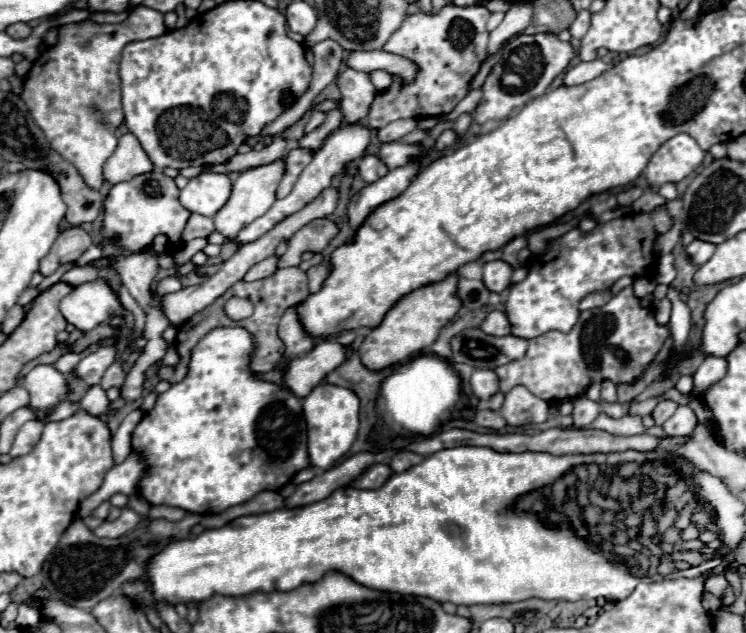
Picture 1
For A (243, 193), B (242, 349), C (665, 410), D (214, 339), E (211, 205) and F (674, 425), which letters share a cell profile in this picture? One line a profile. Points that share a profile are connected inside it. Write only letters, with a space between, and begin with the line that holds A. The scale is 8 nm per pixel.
A
B D
C
E
F

